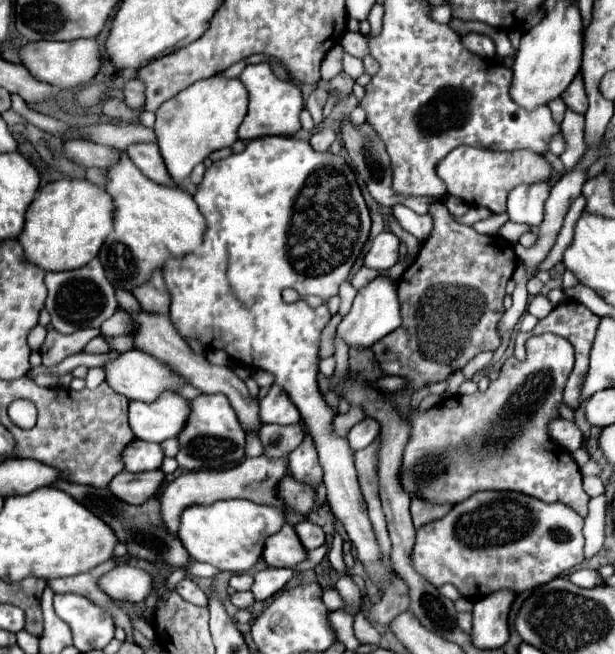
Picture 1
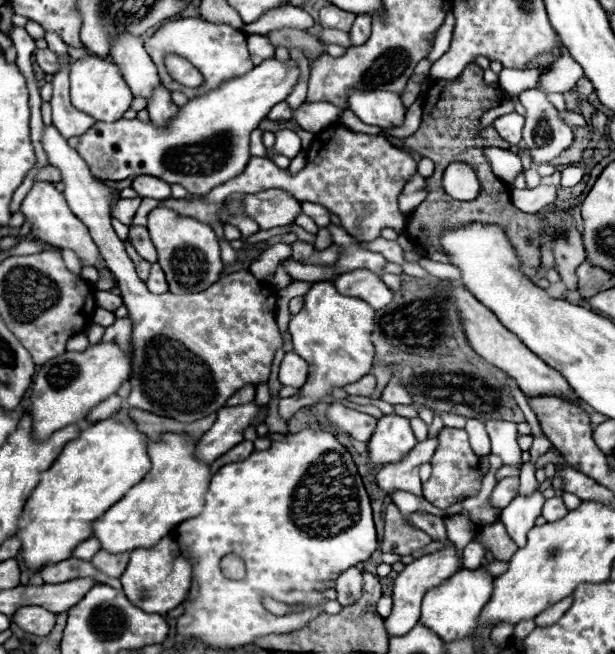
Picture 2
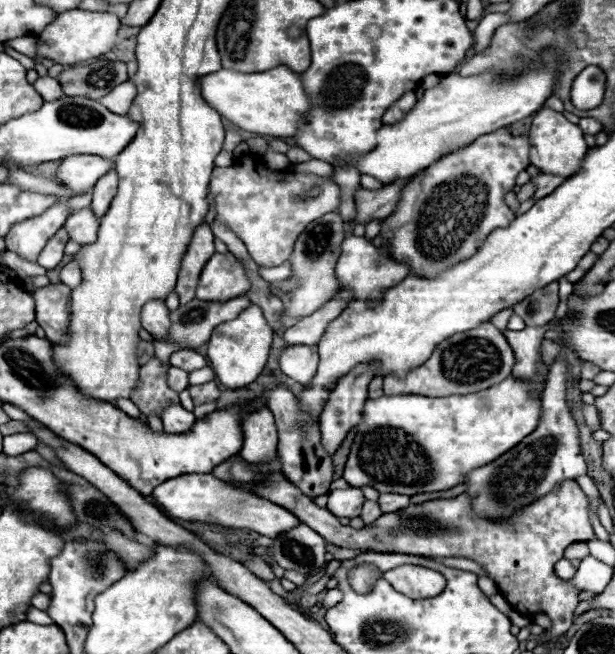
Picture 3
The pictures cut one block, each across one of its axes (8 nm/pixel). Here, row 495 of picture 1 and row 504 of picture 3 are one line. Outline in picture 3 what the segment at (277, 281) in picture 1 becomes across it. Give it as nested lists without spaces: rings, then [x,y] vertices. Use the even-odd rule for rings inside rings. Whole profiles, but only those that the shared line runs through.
[[[360,488],[332,490],[328,494],[328,510],[336,518],[356,518],[356,516],[360,516],[362,504],[364,504],[364,494],[362,494]]]

